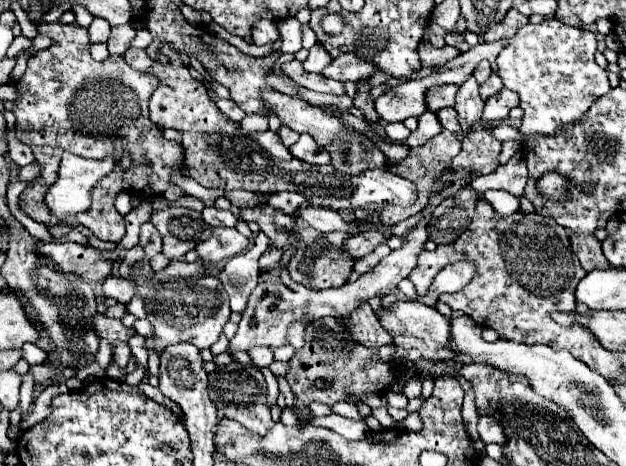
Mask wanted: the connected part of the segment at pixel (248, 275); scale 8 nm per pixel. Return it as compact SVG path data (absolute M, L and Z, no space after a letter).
M259 231L255 235L255 243L251 249L239 253L237 257L231 257L223 271L219 273L219 279L231 299L231 309L233 311L243 311L245 301L249 299L249 293L257 287L257 277L259 277L259 265L257 259L267 251L269 239Z

